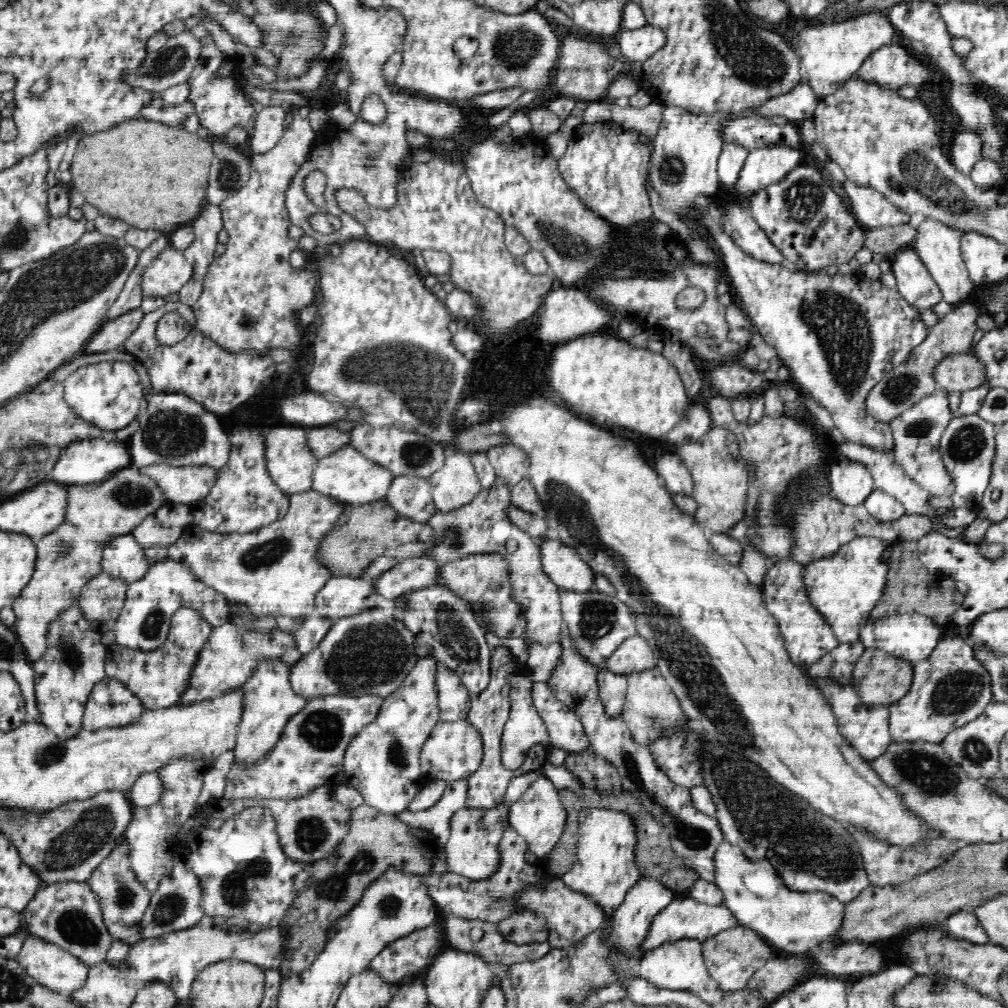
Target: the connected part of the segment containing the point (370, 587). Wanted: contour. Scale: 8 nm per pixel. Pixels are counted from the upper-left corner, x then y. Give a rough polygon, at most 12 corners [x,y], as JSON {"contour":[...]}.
{"contour":[[330,577],[313,612],[336,622],[373,609],[370,578]]}

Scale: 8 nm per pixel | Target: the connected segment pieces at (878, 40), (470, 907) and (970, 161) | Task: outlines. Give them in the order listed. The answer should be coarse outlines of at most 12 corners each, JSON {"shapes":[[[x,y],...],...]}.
{"shapes":[[[868,12],[798,32],[802,74],[834,94],[896,29]],[[506,827],[496,872],[421,875],[439,911],[498,924],[550,877],[548,859]],[[962,130],[952,145],[952,166],[969,175],[982,159],[980,133]]]}

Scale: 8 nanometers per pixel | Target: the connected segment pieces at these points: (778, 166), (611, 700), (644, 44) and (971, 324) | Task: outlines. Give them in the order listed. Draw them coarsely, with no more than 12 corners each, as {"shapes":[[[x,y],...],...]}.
{"shapes":[[[800,149],[748,152],[732,190],[748,195],[800,166]],[[603,664],[597,674],[606,717],[621,716],[627,693],[626,675]],[[646,24],[614,41],[624,57],[643,63],[666,44],[666,33]],[[962,302],[929,327],[906,362],[870,389],[881,422],[937,388],[933,370],[971,352],[979,313]]]}

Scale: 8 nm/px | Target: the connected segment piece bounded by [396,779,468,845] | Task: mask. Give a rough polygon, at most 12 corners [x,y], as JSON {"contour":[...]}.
{"contour":[[467,779],[447,785],[428,810],[399,812],[437,844],[450,836],[450,819],[466,807]]}

